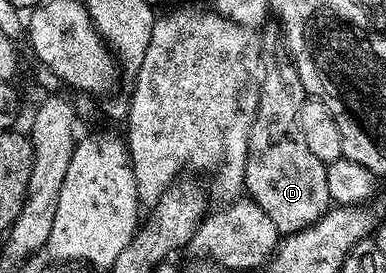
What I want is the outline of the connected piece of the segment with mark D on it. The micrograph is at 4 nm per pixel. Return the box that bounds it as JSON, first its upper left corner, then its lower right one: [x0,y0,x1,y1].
[244,23,332,234]

